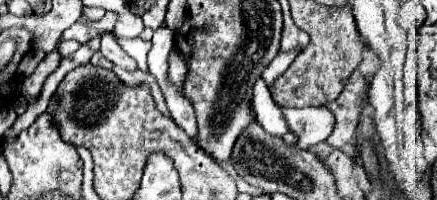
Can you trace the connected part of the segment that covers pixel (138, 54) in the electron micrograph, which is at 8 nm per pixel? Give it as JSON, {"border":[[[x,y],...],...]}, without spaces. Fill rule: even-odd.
{"border":[[[111,32],[115,36],[115,40],[119,42],[119,46],[133,56],[133,60],[137,60],[141,70],[147,70],[147,52],[151,48],[151,40],[141,40],[141,38],[121,38],[115,32]]]}

